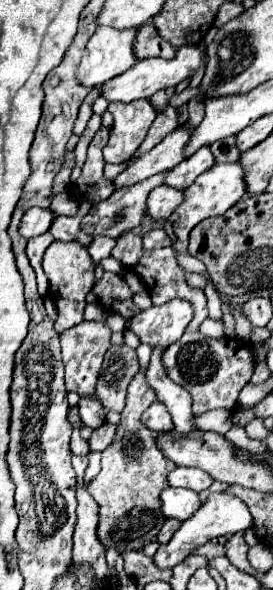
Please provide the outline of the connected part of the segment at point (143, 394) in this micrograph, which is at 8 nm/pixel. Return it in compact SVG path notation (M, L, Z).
M140 369L128 385L126 407L120 413L116 437L102 451L102 471L88 483L88 493L100 507L98 539L106 549L114 547L120 555L156 541L156 535L164 525L164 513L160 513L160 493L168 487L168 473L176 469L176 465L162 455L156 441L132 441L132 429L140 425L142 411L157 401L156 393L152 393L152 387L146 383L146 369Z

